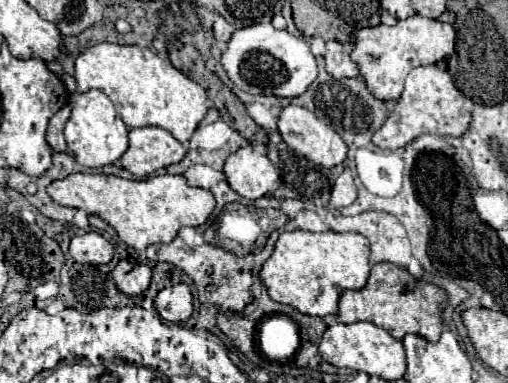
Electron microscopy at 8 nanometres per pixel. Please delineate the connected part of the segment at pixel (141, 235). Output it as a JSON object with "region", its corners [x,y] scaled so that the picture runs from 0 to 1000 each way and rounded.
{"region":[[[146,452],[122,473],[106,473],[94,488],[94,509],[118,535],[193,561],[264,650],[287,650],[303,634],[339,634],[358,593],[402,587],[425,540],[421,509],[398,488],[374,488],[362,457],[311,457],[287,473],[252,473],[224,457]]]}

